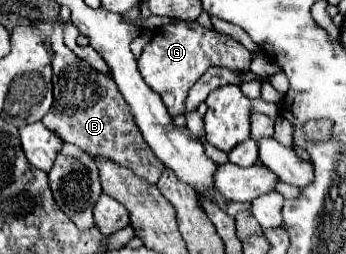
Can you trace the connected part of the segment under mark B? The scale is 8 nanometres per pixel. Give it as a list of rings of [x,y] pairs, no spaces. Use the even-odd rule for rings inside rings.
[[[60,30],[52,34],[52,50],[54,50],[54,104],[52,110],[42,118],[42,124],[58,134],[64,142],[78,144],[92,156],[102,156],[112,160],[132,172],[136,176],[156,184],[164,164],[154,156],[150,146],[142,140],[138,126],[134,124],[132,112],[122,98],[118,86],[114,84],[112,76],[96,72],[86,60],[78,58],[70,48],[64,46],[60,38]]]

